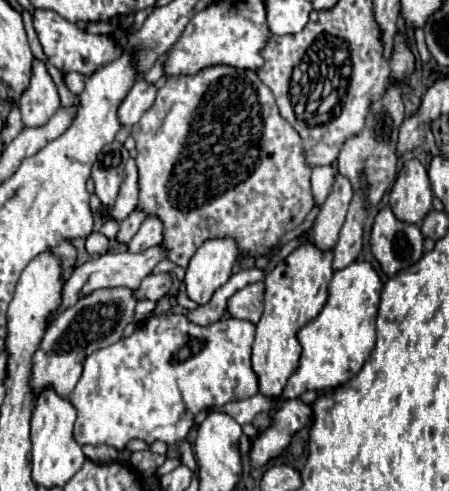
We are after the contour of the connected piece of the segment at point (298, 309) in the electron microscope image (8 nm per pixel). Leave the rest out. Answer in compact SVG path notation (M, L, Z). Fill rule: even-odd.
M307 242L293 250L287 260L277 264L277 268L265 278L265 310L253 342L253 372L259 378L259 392L265 398L277 400L289 376L297 370L301 358L297 330L315 318L327 300L329 280L333 278L331 260L333 252L321 252Z

